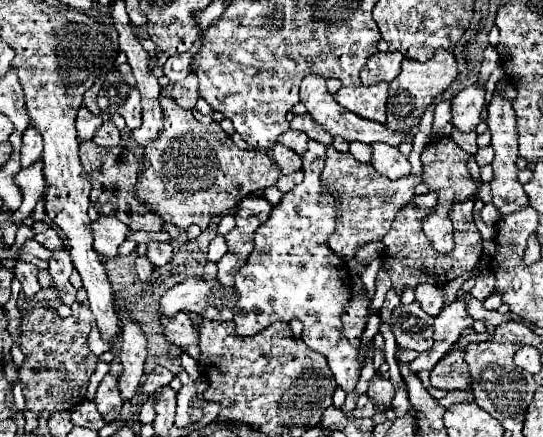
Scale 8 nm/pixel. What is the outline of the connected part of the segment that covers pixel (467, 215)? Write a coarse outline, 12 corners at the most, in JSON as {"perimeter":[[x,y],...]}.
{"perimeter":[[473,201],[449,211],[455,249],[439,255],[421,229],[433,209],[403,207],[381,239],[381,267],[403,293],[443,287],[483,253]]}

